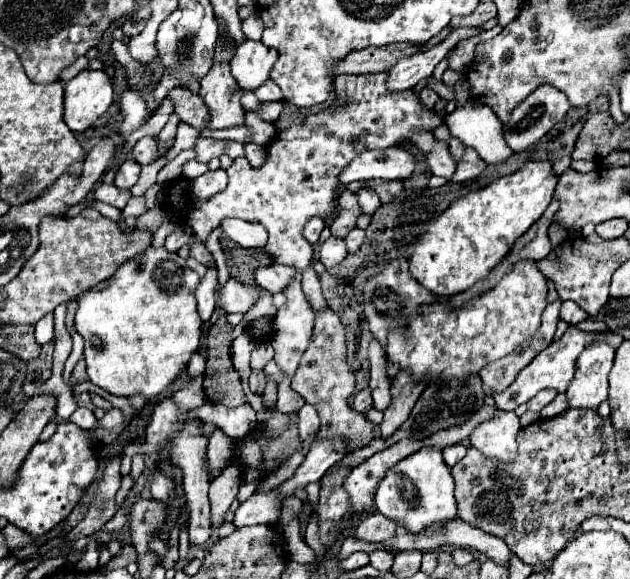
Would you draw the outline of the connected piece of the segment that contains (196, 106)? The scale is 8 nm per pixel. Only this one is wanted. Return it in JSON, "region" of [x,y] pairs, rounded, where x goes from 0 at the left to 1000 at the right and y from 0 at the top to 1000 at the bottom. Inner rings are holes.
{"region":[[[276,152],[267,159],[267,166],[279,180],[279,197],[286,200],[289,211],[295,211],[314,225],[330,218],[327,211],[333,207],[330,204],[333,190],[327,187],[327,180],[321,176],[321,169],[314,162],[302,159],[298,152],[286,152],[286,159],[279,159],[279,152]]]}

